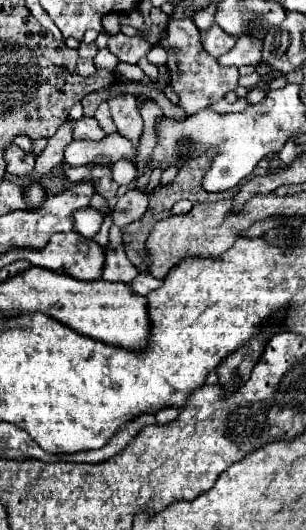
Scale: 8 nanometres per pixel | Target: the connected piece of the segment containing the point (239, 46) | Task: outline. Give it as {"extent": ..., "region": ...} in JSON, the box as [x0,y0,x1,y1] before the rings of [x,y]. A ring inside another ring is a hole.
{"extent":[218,37,262,65],"region":[[[240,37],[234,45],[234,49],[230,49],[228,53],[224,53],[218,63],[220,65],[260,65],[260,57],[262,57],[262,39],[254,39],[254,37]]]}

